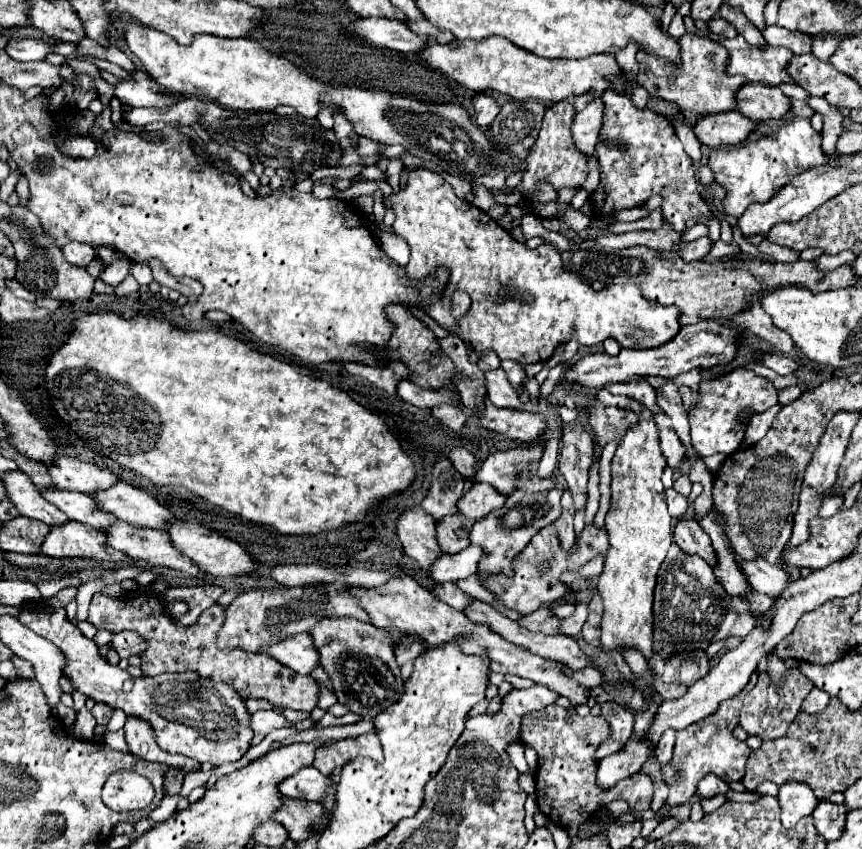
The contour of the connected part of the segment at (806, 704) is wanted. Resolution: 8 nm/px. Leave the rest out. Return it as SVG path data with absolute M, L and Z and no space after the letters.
M813 687L811 693L805 697L805 701L803 701L803 705L801 705L801 711L809 713L809 715L813 715L813 713L821 713L821 711L825 711L829 699L831 699L831 697L829 697L825 691Z

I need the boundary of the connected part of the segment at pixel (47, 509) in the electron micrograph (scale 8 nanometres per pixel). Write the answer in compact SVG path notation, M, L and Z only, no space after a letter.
M13 471L13 475L5 475L5 479L1 479L1 481L5 485L5 493L7 493L9 501L17 507L17 511L23 517L43 521L51 527L67 521L65 513L59 511L53 503L45 501L23 471Z

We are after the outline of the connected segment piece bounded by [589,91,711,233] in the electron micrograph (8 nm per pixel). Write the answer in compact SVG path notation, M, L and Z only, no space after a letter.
M605 91L601 97L605 103L601 143L597 143L597 159L601 165L601 181L591 193L593 217L615 217L625 209L643 205L651 195L661 195L661 215L673 227L683 233L689 219L709 221L711 207L699 193L695 179L695 167L691 157L683 151L683 143L677 139L671 123L649 109L639 109L627 97L619 97L617 91Z

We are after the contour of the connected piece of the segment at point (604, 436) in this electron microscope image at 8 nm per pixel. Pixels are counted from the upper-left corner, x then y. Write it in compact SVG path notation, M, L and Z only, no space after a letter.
M593 400L586 411L586 417L595 432L595 441L603 449L613 439L623 439L625 429L637 423L637 415L619 407L605 407L601 401Z

